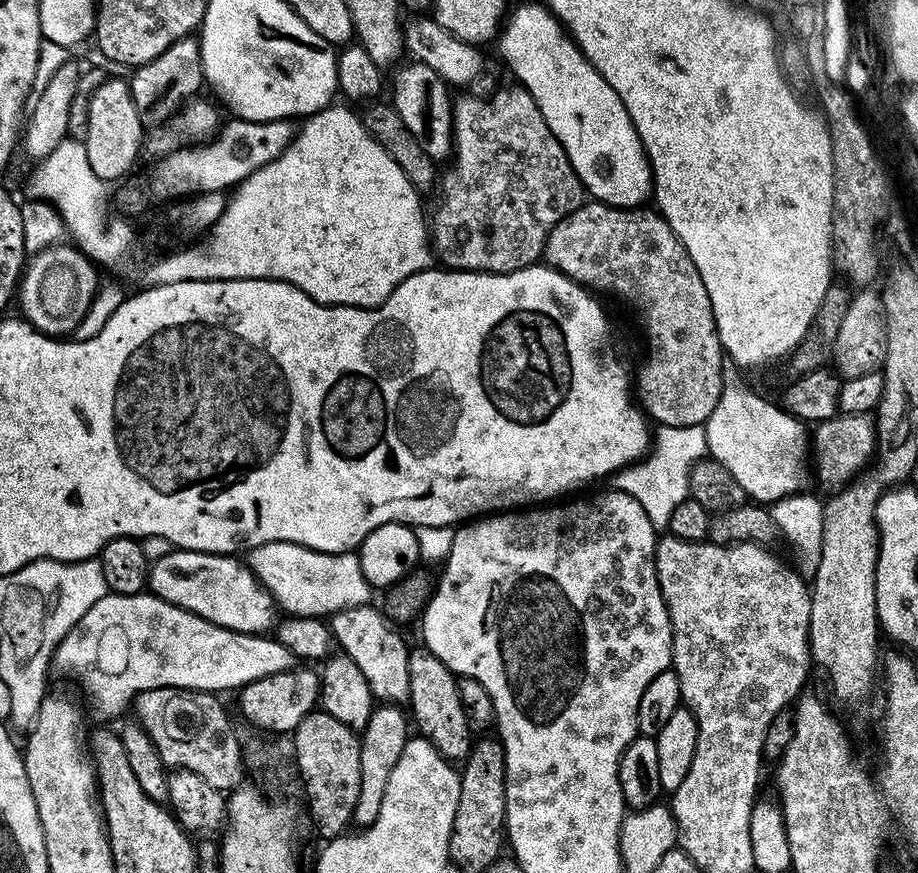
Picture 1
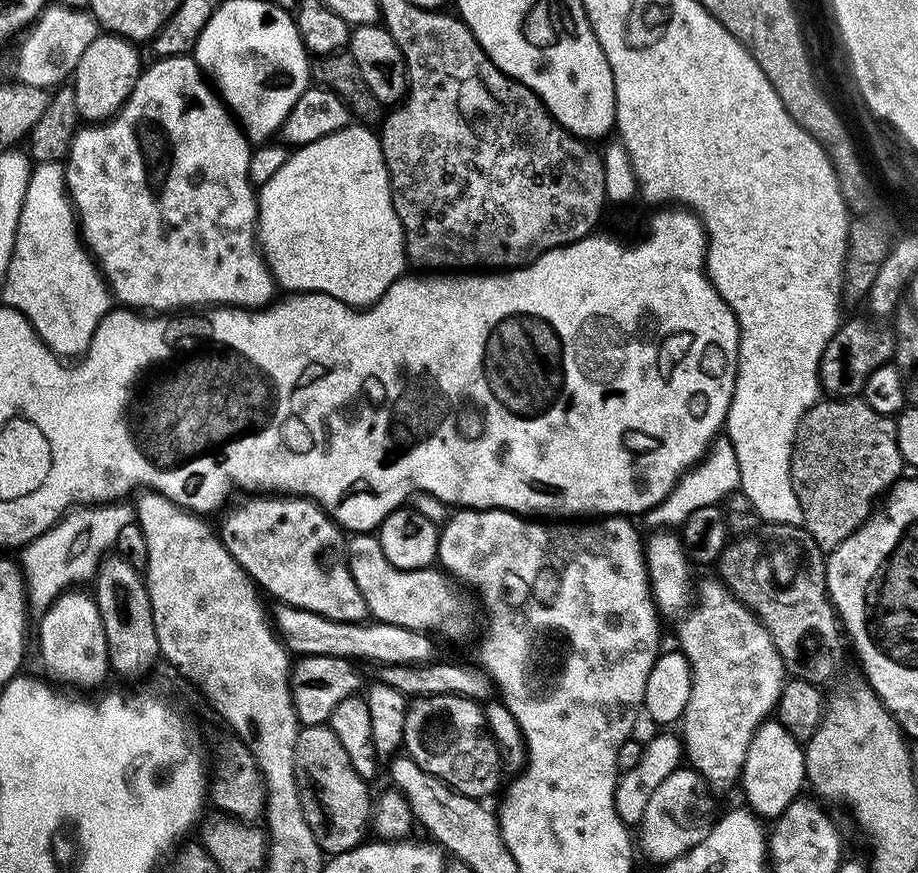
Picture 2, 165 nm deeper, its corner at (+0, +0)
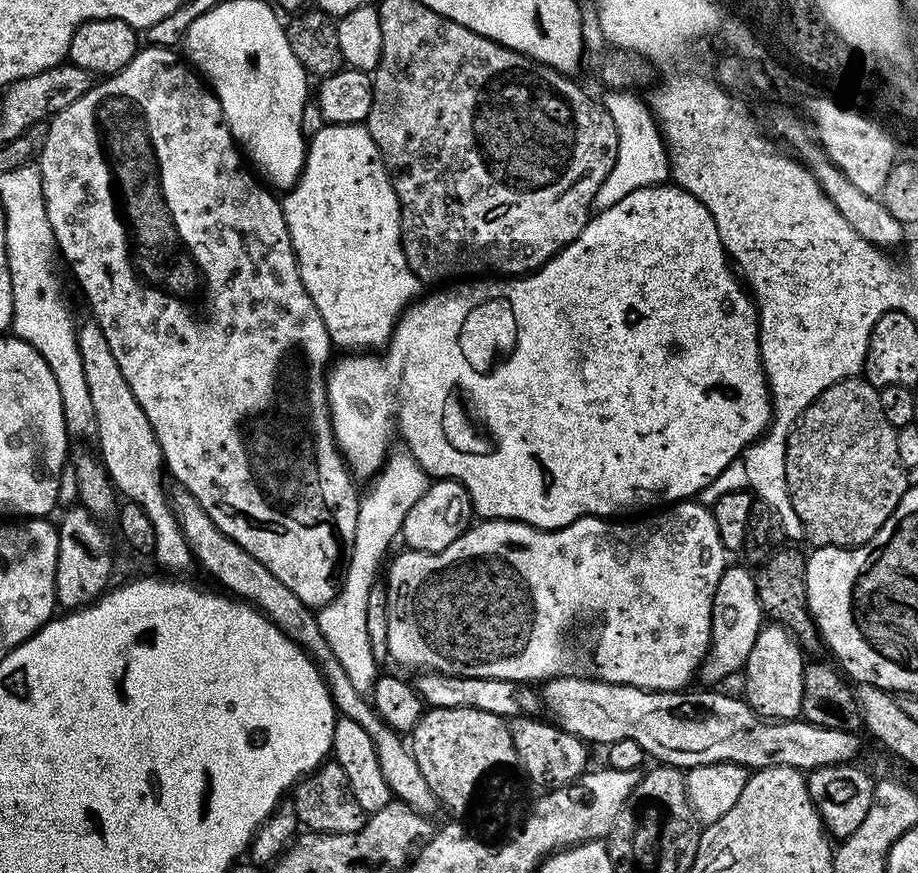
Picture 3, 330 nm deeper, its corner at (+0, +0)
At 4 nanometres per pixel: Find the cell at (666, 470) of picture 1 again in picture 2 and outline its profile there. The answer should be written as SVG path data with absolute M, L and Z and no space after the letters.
M720 435L713 441L704 459L688 469L672 488L670 495L645 513L644 520L652 528L676 528L682 526L688 516L698 510L699 506L708 506L723 501L731 492L739 489L741 471L738 470L738 458L734 453L733 443L727 435Z

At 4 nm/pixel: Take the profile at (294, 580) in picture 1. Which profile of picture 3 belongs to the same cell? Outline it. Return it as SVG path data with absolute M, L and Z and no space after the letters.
M689 498L683 502L673 503L665 512L656 512L653 516L648 516L645 520L640 520L637 524L620 524L624 522L609 522L602 516L583 516L574 522L570 522L570 526L565 528L554 528L545 530L535 528L529 524L523 524L517 520L485 520L481 519L480 524L473 523L467 532L464 532L454 542L450 542L450 546L446 546L446 550L441 552L421 552L413 550L413 552L400 552L396 557L393 555L386 564L386 585L388 589L388 616L389 616L389 652L388 655L393 661L395 659L400 664L405 664L408 668L416 668L415 670L427 670L430 672L440 672L444 676L469 676L470 678L494 678L495 680L514 680L523 682L523 680L536 680L535 682L543 682L551 680L552 677L558 676L569 671L568 668L568 644L564 641L564 635L572 628L576 616L580 616L583 612L604 612L604 625L600 628L600 637L596 640L596 664L600 667L598 672L599 679L605 680L608 684L625 684L626 686L638 686L645 688L651 692L678 692L689 687L688 684L699 673L700 665L704 663L705 656L708 655L708 647L712 644L712 603L714 602L714 590L718 586L718 582L722 578L726 567L726 549L722 546L722 538L718 538L718 526L714 526L714 518L711 511L705 505L697 502L695 499Z

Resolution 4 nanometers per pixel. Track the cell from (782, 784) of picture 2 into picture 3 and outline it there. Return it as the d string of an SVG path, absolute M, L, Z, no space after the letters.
M768 622L761 627L742 669L742 696L757 714L770 720L796 720L800 716L802 674L806 663L803 655L800 645L782 625Z

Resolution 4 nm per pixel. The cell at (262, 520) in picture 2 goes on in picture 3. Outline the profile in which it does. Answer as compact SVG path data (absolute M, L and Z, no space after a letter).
M141 47L121 72L114 72L93 83L91 90L82 94L78 102L66 106L66 110L47 121L48 133L44 136L44 144L42 140L38 148L46 214L56 235L56 246L63 263L65 260L72 267L96 315L93 316L94 323L104 331L110 350L114 350L114 358L118 358L122 378L126 378L138 406L142 406L152 424L171 479L173 476L179 487L187 488L202 510L210 514L214 526L218 526L222 534L238 542L246 554L254 554L254 558L258 558L258 562L262 562L262 566L266 566L266 570L270 570L270 574L274 574L274 578L278 578L278 582L291 590L308 609L319 610L340 593L344 584L361 498L361 493L356 492L357 481L344 463L332 433L328 369L334 345L326 330L326 322L322 322L322 314L318 314L318 306L314 306L314 298L310 298L310 294L306 294L306 286L302 286L290 242L285 205L277 197L276 201L271 196L273 193L251 171L244 172L241 149L228 129L215 92L176 54L170 48Z

